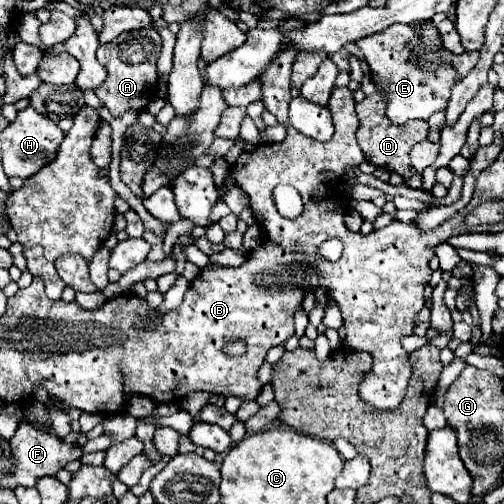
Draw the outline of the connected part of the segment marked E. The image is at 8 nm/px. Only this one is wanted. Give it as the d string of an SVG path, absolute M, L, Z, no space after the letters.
M396 24L380 34L362 38L356 46L364 52L364 58L372 72L372 82L376 90L384 96L386 118L392 124L406 124L408 120L428 120L434 112L444 110L450 98L450 90L460 82L460 74L444 60L438 62L436 70L430 72L420 66L414 56L414 48L420 44L420 36L408 24Z

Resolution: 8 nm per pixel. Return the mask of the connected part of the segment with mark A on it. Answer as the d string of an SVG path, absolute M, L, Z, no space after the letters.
M154 28L130 30L120 34L116 40L102 44L96 52L98 62L106 68L106 80L94 90L100 102L110 110L112 116L122 116L124 112L140 112L146 108L148 98L152 96L154 84L158 80L156 60L162 50L160 34Z

